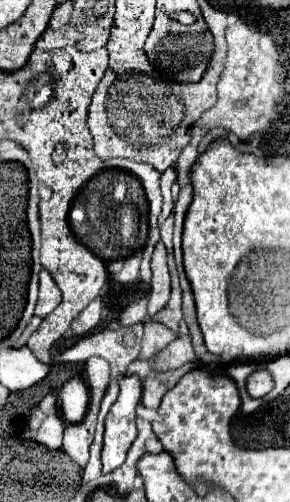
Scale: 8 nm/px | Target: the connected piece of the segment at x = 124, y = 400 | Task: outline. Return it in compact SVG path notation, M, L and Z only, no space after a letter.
M120 376L120 396L108 412L102 448L102 474L120 468L126 460L126 452L136 438L136 406L142 396L142 380L132 376Z

